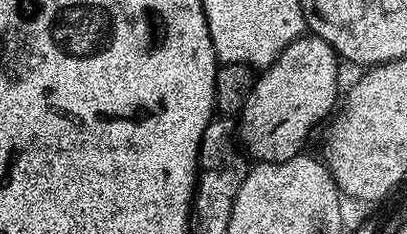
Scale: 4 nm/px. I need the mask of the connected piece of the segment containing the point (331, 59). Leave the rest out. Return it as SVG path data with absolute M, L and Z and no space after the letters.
M302 35L292 41L275 63L260 70L253 90L247 95L239 114L240 144L247 149L249 145L248 152L253 152L258 162L283 163L302 156L301 148L308 143L313 128L334 112L337 65L339 58L331 43L312 35Z

